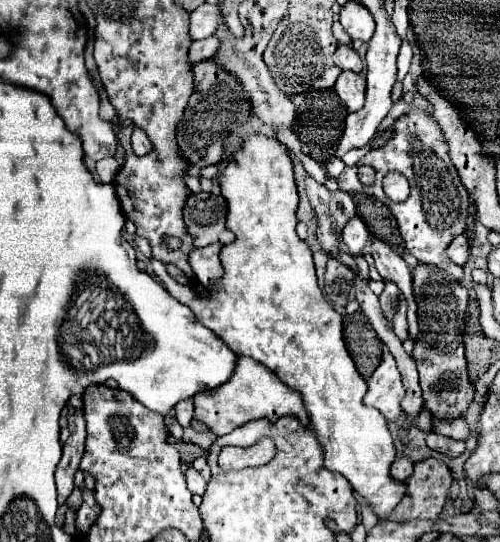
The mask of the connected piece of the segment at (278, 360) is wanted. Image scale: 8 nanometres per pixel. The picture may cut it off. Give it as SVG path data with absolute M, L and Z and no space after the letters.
M259 132L249 134L243 146L229 158L219 178L219 184L221 184L221 196L227 202L225 226L235 234L235 240L223 246L219 254L225 274L219 280L211 282L205 288L207 294L201 296L191 286L181 286L177 282L175 286L169 286L173 282L171 276L165 270L163 263L154 258L150 259L153 271L181 304L187 304L193 310L195 318L203 326L219 334L227 344L231 344L231 348L237 354L261 362L271 372L275 372L283 384L303 394L303 402L311 418L311 428L315 430L319 444L325 448L325 468L343 474L353 486L353 490L365 500L369 500L373 512L381 520L385 520L385 516L391 512L391 508L395 508L395 504L403 496L403 482L395 482L389 476L389 468L395 460L393 438L383 414L363 404L367 384L359 376L345 348L341 314L337 314L323 298L317 286L311 250L295 232L299 194L297 194L291 154L275 138L269 138Z

